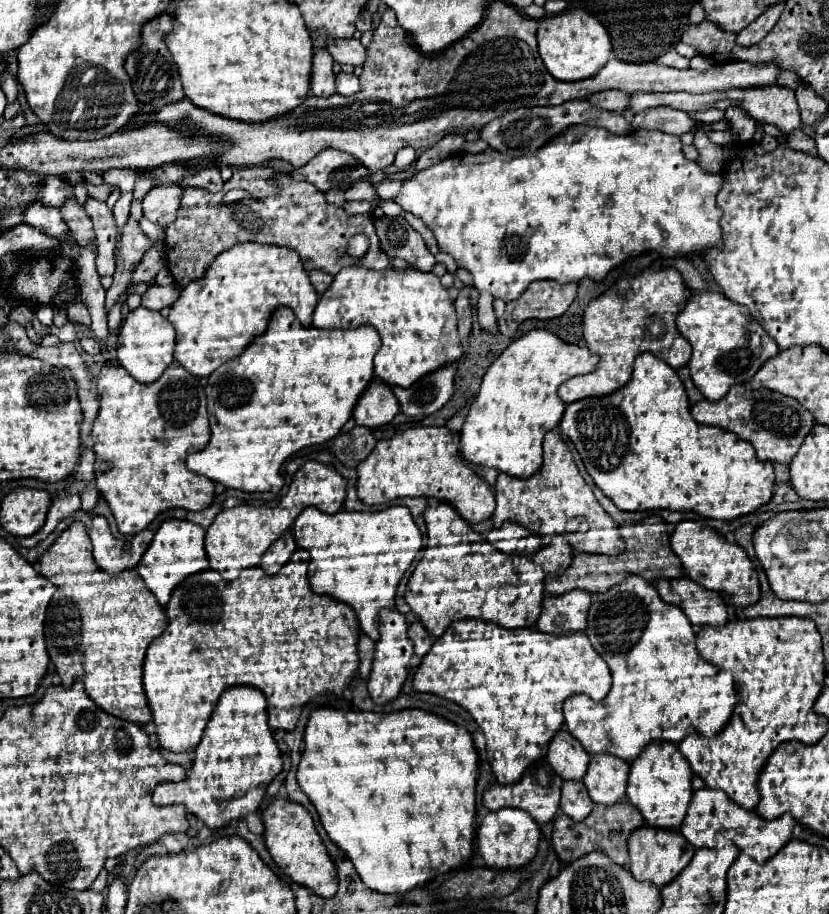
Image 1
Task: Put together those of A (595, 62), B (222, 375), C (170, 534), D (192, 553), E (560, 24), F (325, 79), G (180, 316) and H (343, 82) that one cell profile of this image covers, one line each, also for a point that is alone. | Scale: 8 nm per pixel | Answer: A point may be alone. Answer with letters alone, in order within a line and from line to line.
A E
B
C D
F
G
H

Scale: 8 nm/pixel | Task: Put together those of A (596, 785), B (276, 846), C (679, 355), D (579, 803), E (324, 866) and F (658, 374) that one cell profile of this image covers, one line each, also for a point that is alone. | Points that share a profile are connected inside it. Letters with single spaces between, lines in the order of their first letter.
A
B E
C
D
F

